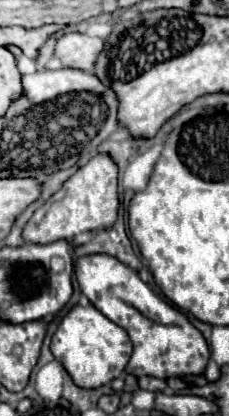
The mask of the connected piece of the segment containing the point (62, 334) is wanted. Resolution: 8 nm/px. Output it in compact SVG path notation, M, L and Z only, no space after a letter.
M92 304L90 306L74 306L60 322L58 330L52 336L52 354L70 378L74 380L76 386L94 390L100 386L110 384L112 380L120 378L124 374L124 368L132 356L132 342L126 334L124 328L108 320L100 310L96 310Z

